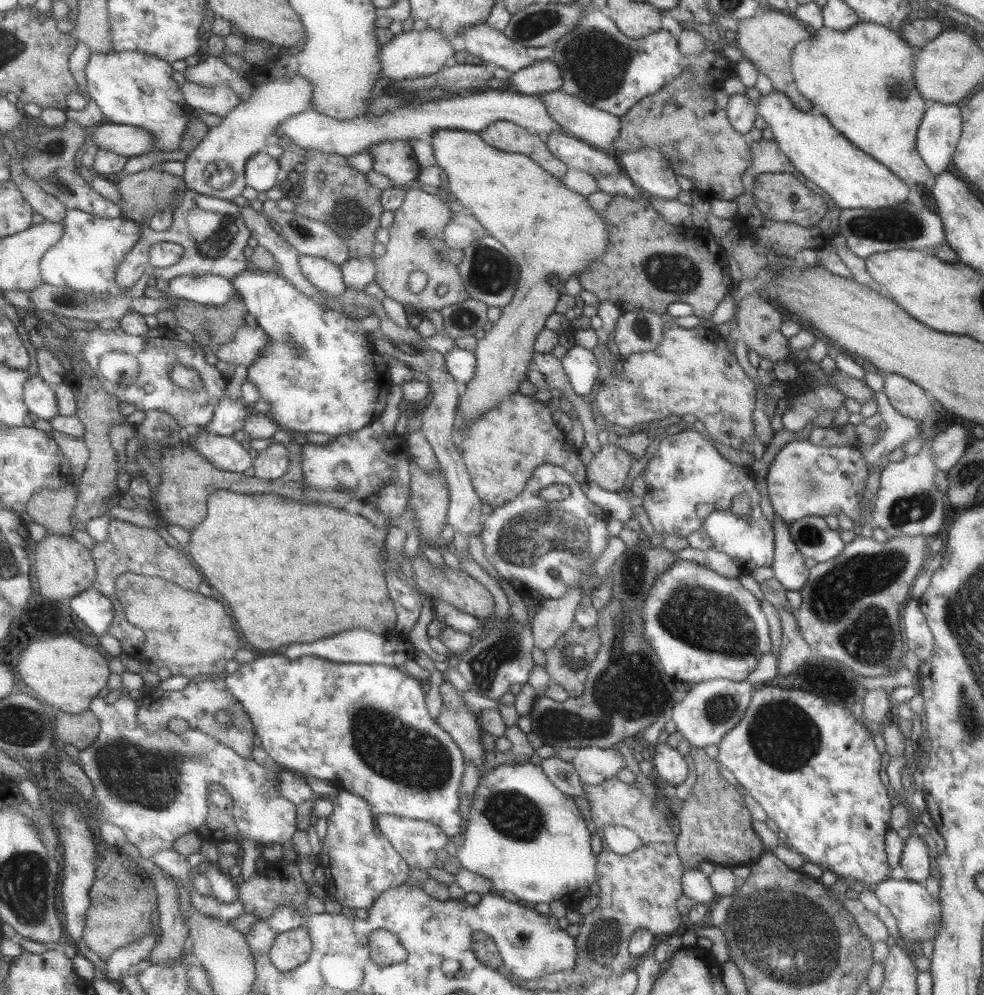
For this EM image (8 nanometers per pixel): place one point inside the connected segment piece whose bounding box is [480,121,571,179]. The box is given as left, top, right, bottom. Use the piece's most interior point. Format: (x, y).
(510, 137)

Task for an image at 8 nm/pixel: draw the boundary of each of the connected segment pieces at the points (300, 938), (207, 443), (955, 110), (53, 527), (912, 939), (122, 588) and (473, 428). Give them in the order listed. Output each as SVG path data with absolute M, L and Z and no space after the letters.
M300 928L282 933L276 939L270 956L278 969L287 972L305 964L311 957L313 948L309 932Z
M202 432L193 441L192 448L220 470L243 473L255 464L249 450L243 448L241 441L237 442L233 436Z
M928 103L916 132L916 149L925 166L938 175L951 166L955 144L961 134L960 104Z
M73 483L59 489L39 489L28 504L28 514L34 523L48 529L55 536L73 534L72 524L79 502L79 490Z
M886 879L875 886L873 894L894 917L897 931L901 935L899 939L901 944L919 946L922 941L926 941L929 937L934 939L936 932L939 931L939 925L941 925L940 904L931 898L924 887L923 883L915 883L906 879Z
M125 573L118 578L118 595L126 610L127 619L142 628L146 634L145 656L151 663L171 670L174 676L194 677L197 674L209 677L223 677L227 662L236 658L236 652L243 648L241 636L235 630L233 616L221 600L190 591L161 576Z
M515 392L480 420L468 422L458 444L477 494L494 509L516 499L529 486L529 479L543 464L550 463L573 474L579 482L585 466L577 448L563 432L551 410L534 397Z

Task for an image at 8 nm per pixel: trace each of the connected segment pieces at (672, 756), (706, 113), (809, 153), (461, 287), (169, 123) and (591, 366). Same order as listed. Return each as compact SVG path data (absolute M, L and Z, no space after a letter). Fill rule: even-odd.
M655 744L651 747L653 774L657 774L669 785L681 784L687 778L687 764L683 760L683 756L671 748L669 744Z
M690 68L679 72L657 93L645 96L619 120L619 135L612 144L614 152L645 146L661 150L671 162L672 171L691 180L695 193L705 200L735 202L744 191L741 175L752 163L749 140L731 126L725 109L719 109L711 91L695 82Z
M773 90L767 95L761 95L755 104L756 114L765 120L767 128L773 135L772 140L778 144L781 152L793 164L795 170L821 188L822 191L825 191L826 195L840 209L879 209L907 202L907 192L909 190L905 183L899 180L893 172L889 172L884 164L877 162L872 156L853 146L836 128L831 126L829 120L820 112L799 110L793 107L787 95Z
M409 188L407 199L401 208L394 211L395 222L389 229L389 241L382 257L375 258L377 276L375 282L393 300L411 304L421 313L427 310L442 311L446 306L461 304L471 298L465 280L461 276L459 265L465 258L463 249L451 248L445 238L445 229L454 217L449 203L434 192L427 194L423 190ZM437 251L445 253L445 260ZM420 270L427 276L427 285L420 293L409 290L409 274ZM445 284L448 291L443 296L437 294L437 288Z
M142 51L97 52L87 66L88 92L111 123L128 124L149 130L157 140L157 150L177 150L190 124L191 111L182 86L173 76L173 64Z
M575 345L562 360L575 393L581 397L587 395L598 377L598 364L592 351Z

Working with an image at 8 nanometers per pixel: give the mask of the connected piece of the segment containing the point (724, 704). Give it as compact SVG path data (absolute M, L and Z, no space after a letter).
M714 679L699 682L684 692L683 698L673 705L669 718L673 720L677 732L690 745L702 749L705 746L717 746L721 736L741 720L757 687L746 680L732 682Z

